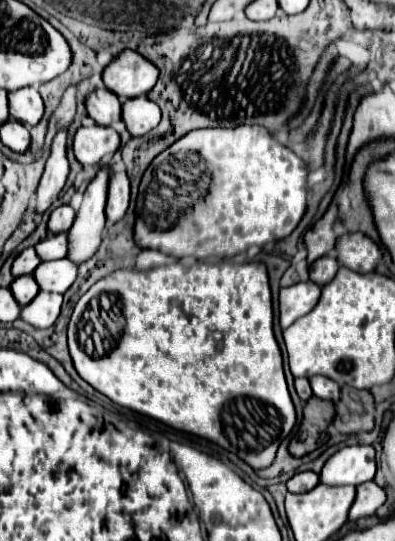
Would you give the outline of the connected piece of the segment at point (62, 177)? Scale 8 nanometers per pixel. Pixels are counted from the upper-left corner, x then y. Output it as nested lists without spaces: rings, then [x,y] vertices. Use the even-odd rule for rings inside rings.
[[[66,131],[56,135],[56,141],[52,145],[50,159],[46,163],[44,175],[38,185],[36,193],[36,215],[42,215],[62,191],[68,177],[68,159],[66,159]]]

